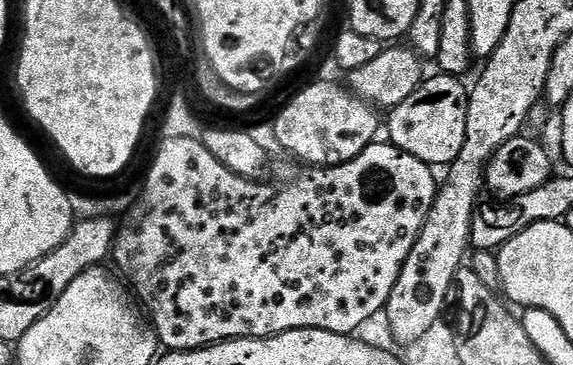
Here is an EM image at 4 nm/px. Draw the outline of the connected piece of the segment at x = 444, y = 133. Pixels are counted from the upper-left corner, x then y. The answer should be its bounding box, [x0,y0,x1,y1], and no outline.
[386,76,469,167]

